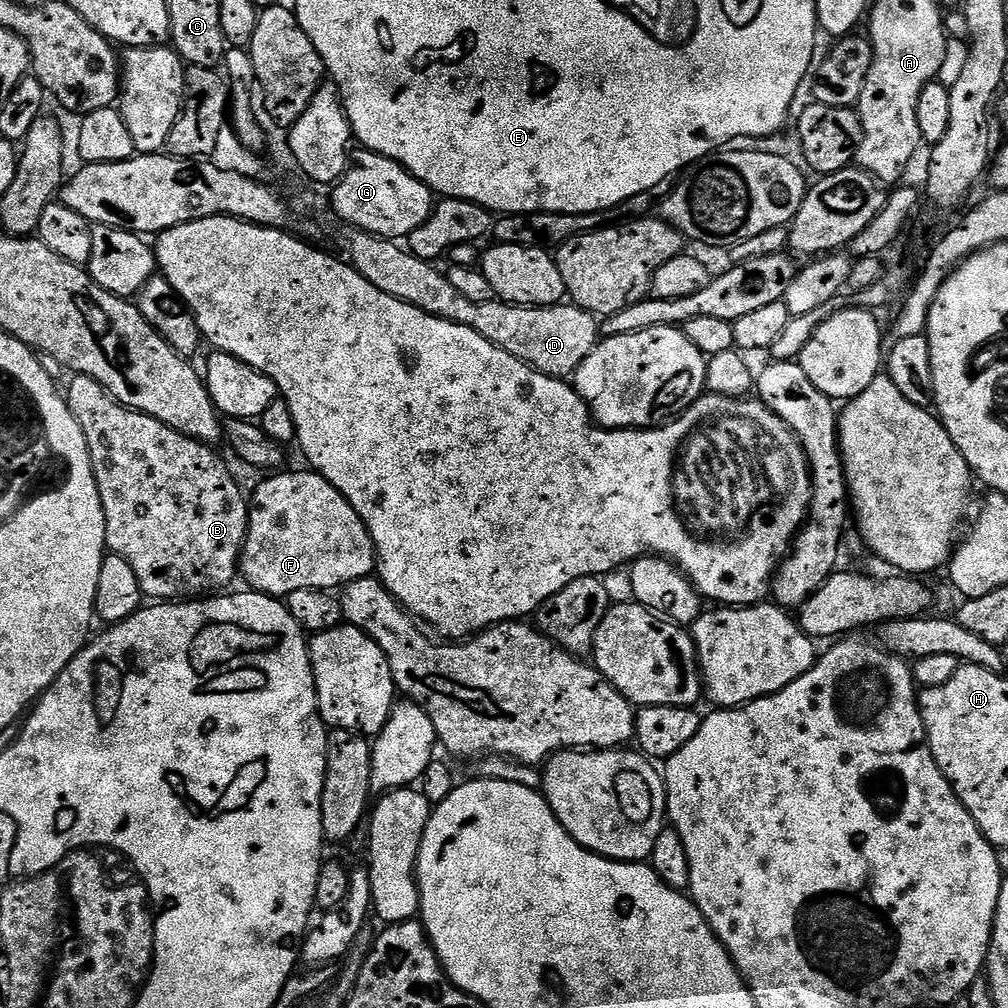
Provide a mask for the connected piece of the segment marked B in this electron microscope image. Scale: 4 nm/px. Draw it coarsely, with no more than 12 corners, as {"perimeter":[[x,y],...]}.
{"perimeter":[[76,374],[107,551],[145,597],[238,576],[249,505],[209,445]]}

